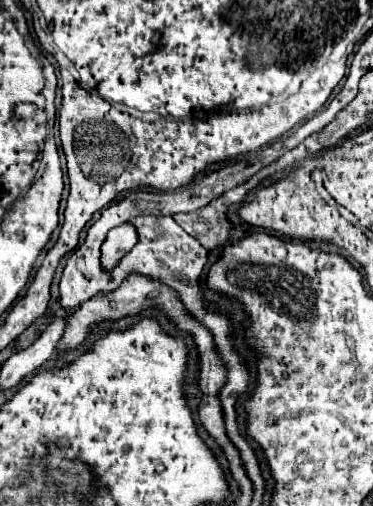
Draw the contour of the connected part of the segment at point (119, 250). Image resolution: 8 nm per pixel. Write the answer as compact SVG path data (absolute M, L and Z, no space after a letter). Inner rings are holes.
M125 222L117 228L111 228L101 246L103 266L113 268L119 262L119 258L123 258L133 248L133 244L137 244L137 230L133 228L133 224Z

